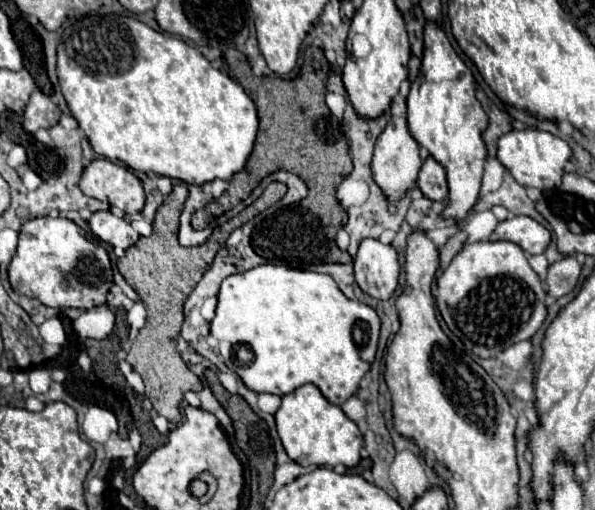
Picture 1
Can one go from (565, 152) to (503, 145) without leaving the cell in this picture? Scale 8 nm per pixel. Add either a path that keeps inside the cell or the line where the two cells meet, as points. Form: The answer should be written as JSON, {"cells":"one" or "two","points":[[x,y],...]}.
{"cells":"one","points":[[549,161],[519,167]]}

